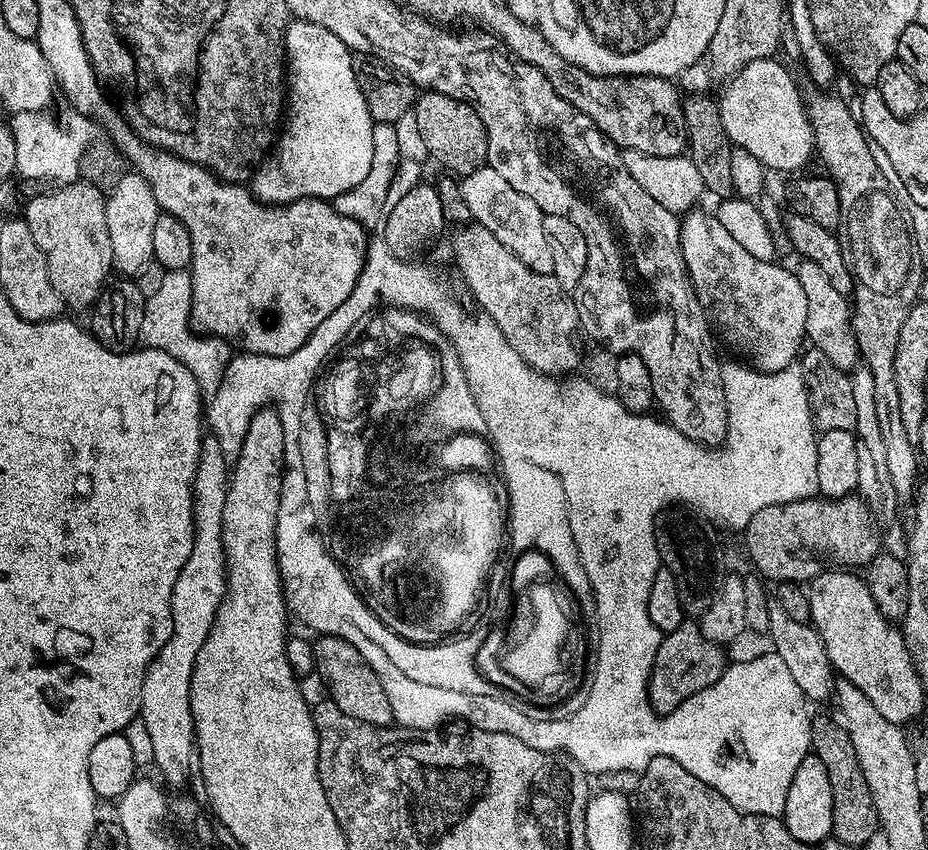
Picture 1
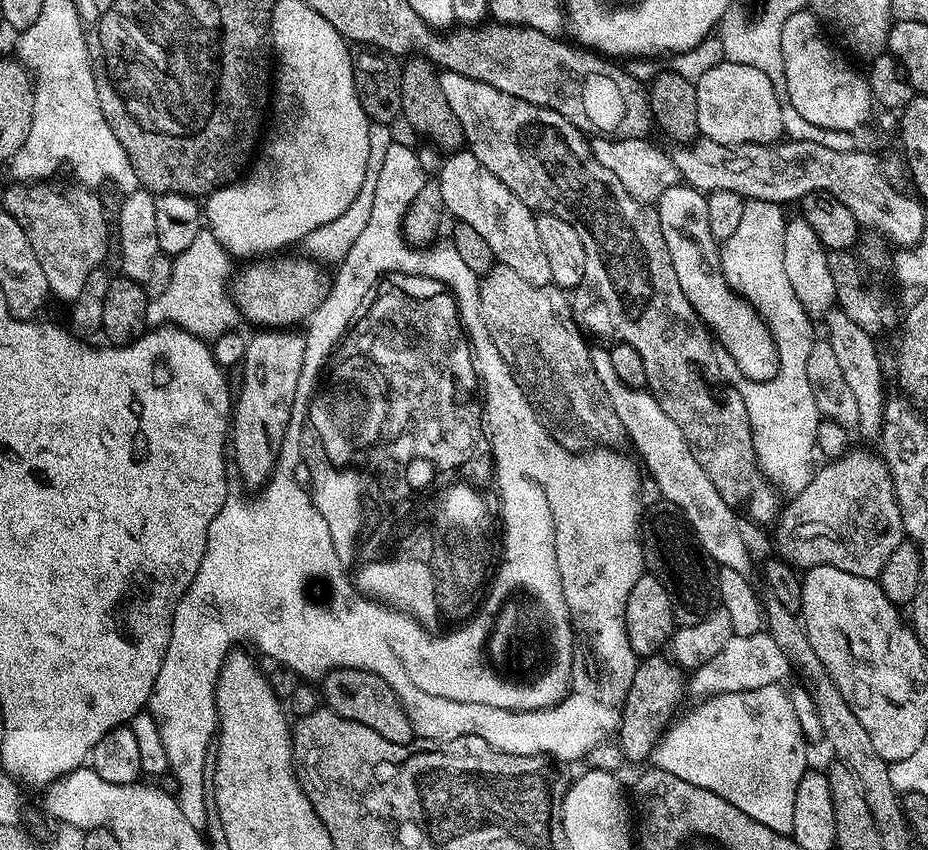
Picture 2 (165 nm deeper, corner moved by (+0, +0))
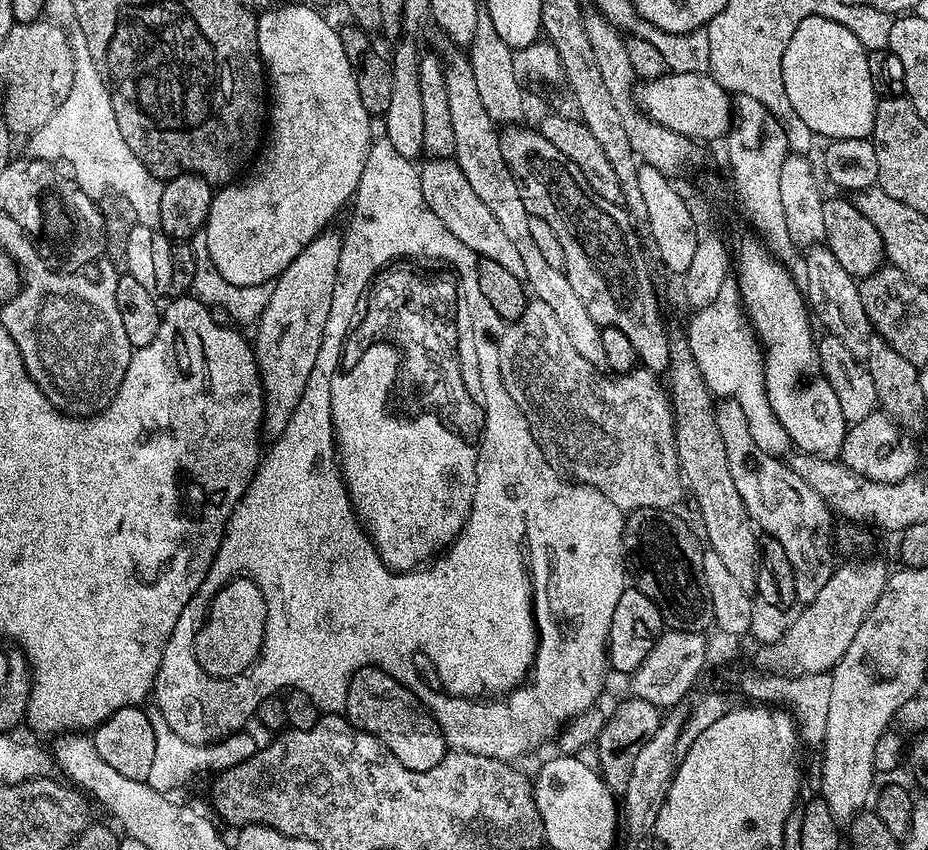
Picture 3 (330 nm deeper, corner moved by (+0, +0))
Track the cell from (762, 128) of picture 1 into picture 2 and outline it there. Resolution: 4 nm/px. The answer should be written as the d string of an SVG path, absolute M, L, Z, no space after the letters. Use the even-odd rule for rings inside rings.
M725 62L710 66L710 70L706 70L706 74L702 74L702 78L694 83L697 90L697 126L703 139L719 144L775 144L785 135L780 110L781 97L770 78L762 74L762 70L754 70L754 66Z

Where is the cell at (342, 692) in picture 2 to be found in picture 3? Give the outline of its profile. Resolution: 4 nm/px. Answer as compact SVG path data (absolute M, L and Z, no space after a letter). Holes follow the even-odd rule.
M369 666L360 668L353 674L350 678L350 686L346 690L346 706L343 715L349 724L377 736L391 750L394 758L398 758L398 762L402 762L402 766L406 766L412 772L425 772L438 766L438 762L442 762L444 753L449 751L448 743L444 741L442 730L432 713L407 686L400 684L396 677L386 674L381 668Z

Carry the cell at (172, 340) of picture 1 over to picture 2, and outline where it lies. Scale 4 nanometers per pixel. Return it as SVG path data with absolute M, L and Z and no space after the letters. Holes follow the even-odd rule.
M201 230L198 238L190 242L190 247L174 257L173 274L165 293L149 299L146 306L149 325L175 324L205 342L212 342L215 336L220 336L223 332L230 331L236 323L241 323L242 309L230 288L228 292L228 263L228 254L213 241L212 233Z

